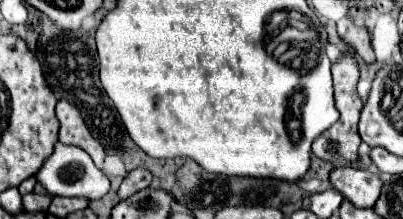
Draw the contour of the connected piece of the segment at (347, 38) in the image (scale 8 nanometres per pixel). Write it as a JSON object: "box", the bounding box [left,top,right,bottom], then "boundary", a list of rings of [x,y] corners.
{"box":[337,18,375,64],"boundary":[[[343,18],[343,20],[337,22],[337,32],[339,32],[341,40],[349,48],[353,48],[353,52],[357,56],[361,56],[365,60],[365,64],[373,64],[375,62],[375,54],[373,54],[373,48],[369,44],[369,32],[367,30],[357,30],[351,20]]]}

